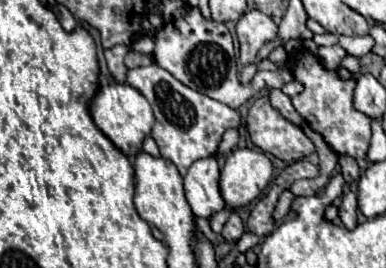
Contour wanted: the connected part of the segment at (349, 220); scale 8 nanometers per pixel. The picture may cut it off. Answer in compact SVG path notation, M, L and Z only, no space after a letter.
M346 190L344 196L342 196L342 202L340 202L340 220L342 224L352 230L356 224L358 224L358 208L356 208L356 194Z

